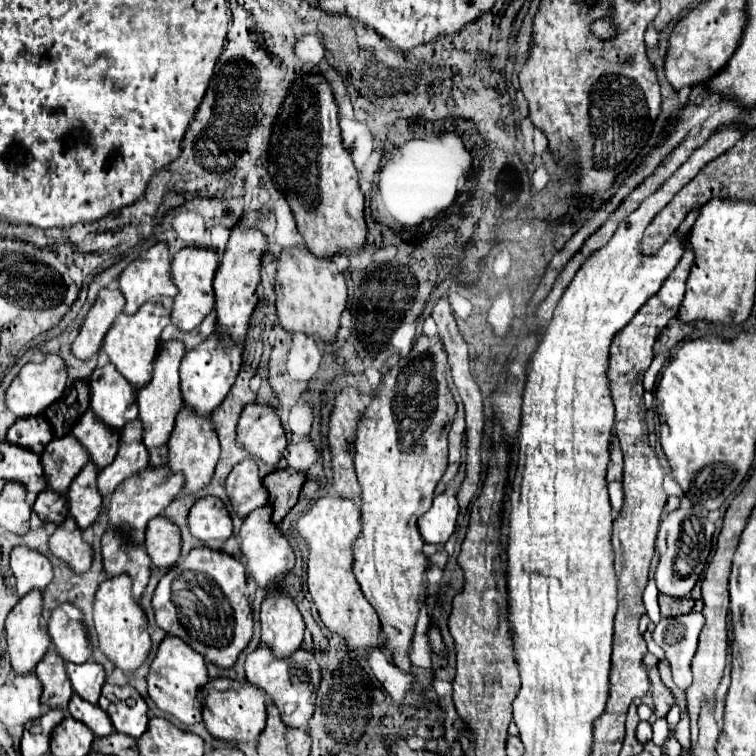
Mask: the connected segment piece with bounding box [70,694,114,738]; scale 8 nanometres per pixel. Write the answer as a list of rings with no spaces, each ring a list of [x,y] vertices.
[[[74,696],[70,698],[70,714],[84,722],[98,738],[102,736],[108,736],[114,732],[114,726],[112,726],[112,720],[106,716],[106,712],[102,708],[98,708],[98,704],[86,704],[86,700],[82,700],[80,696]]]

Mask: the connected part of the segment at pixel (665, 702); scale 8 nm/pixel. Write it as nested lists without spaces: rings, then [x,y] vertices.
[[[652,668],[652,670],[648,672],[648,676],[652,676],[654,714],[657,718],[666,717],[670,710],[670,706],[675,704],[675,698],[672,692],[662,684],[662,680],[658,680],[658,670],[656,670],[656,668]]]

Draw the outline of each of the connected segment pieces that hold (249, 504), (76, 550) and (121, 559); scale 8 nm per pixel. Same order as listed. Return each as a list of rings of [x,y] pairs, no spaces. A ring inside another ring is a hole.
[[[246,458],[232,468],[226,480],[226,494],[240,518],[246,518],[252,510],[268,504],[266,488],[258,476],[254,460]]]
[[[74,518],[60,524],[50,536],[50,552],[64,560],[76,574],[84,574],[92,566],[92,546],[82,540],[82,530],[76,526]]]
[[[106,530],[102,538],[104,570],[110,578],[128,574],[132,578],[132,596],[138,602],[152,574],[152,562],[144,546],[130,546],[130,542],[114,530]]]

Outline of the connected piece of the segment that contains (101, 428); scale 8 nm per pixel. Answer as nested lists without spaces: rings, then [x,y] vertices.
[[[88,412],[78,418],[78,422],[72,428],[72,436],[88,450],[90,462],[102,470],[114,462],[114,456],[118,452],[118,432],[110,432],[106,424],[100,424],[98,418],[94,418],[94,412]]]

